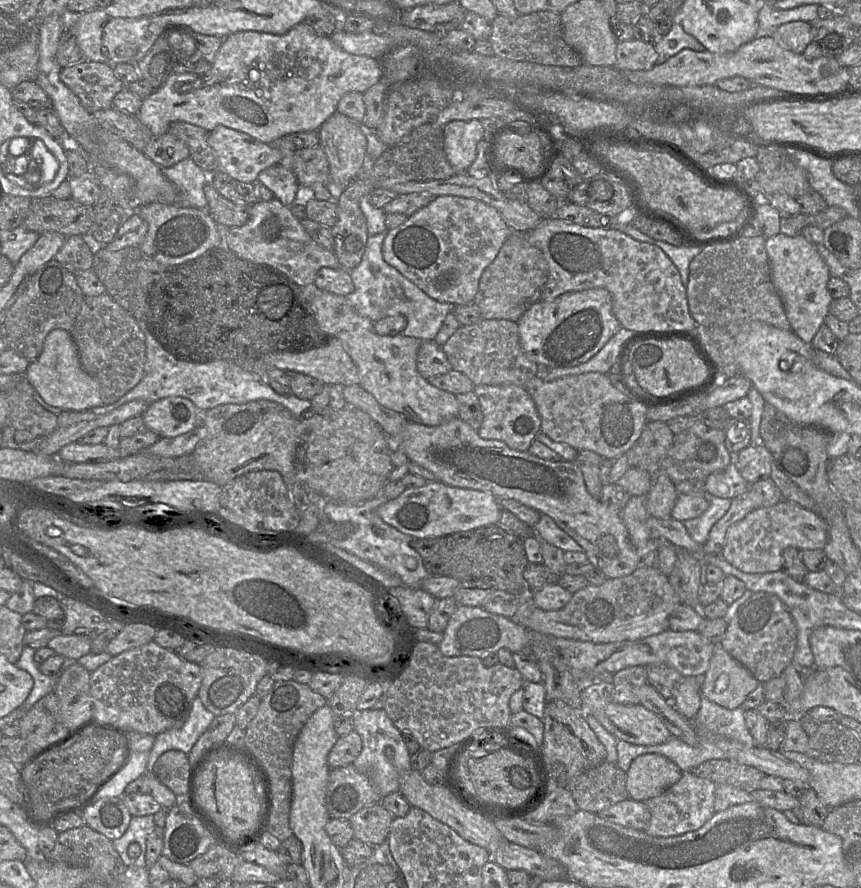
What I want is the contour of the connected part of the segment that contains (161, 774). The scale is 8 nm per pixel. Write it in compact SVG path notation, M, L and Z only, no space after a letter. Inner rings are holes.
M169 750L155 762L154 774L176 796L184 798L187 790L189 767L187 754L180 750Z

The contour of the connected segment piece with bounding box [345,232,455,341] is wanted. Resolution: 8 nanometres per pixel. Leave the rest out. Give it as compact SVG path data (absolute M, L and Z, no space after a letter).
M384 232L368 237L360 263L349 271L354 291L345 298L357 313L372 322L389 316L403 315L407 320L407 325L401 332L403 336L434 341L445 317L454 310L455 305L432 299L397 269L386 263L382 255L384 239Z

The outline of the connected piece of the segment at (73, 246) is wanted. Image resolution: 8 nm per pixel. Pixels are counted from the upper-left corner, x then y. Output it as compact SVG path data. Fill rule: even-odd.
M75 235L67 237L54 259L75 276L92 269L93 255L88 245L81 237Z

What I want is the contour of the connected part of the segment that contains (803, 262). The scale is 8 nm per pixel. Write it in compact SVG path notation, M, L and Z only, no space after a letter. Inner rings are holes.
M778 233L767 238L765 249L769 259L771 281L782 299L787 319L792 331L805 343L811 344L820 327L825 324L833 297L827 289L830 272L827 264L819 254L817 246L809 243L802 234L789 237Z

